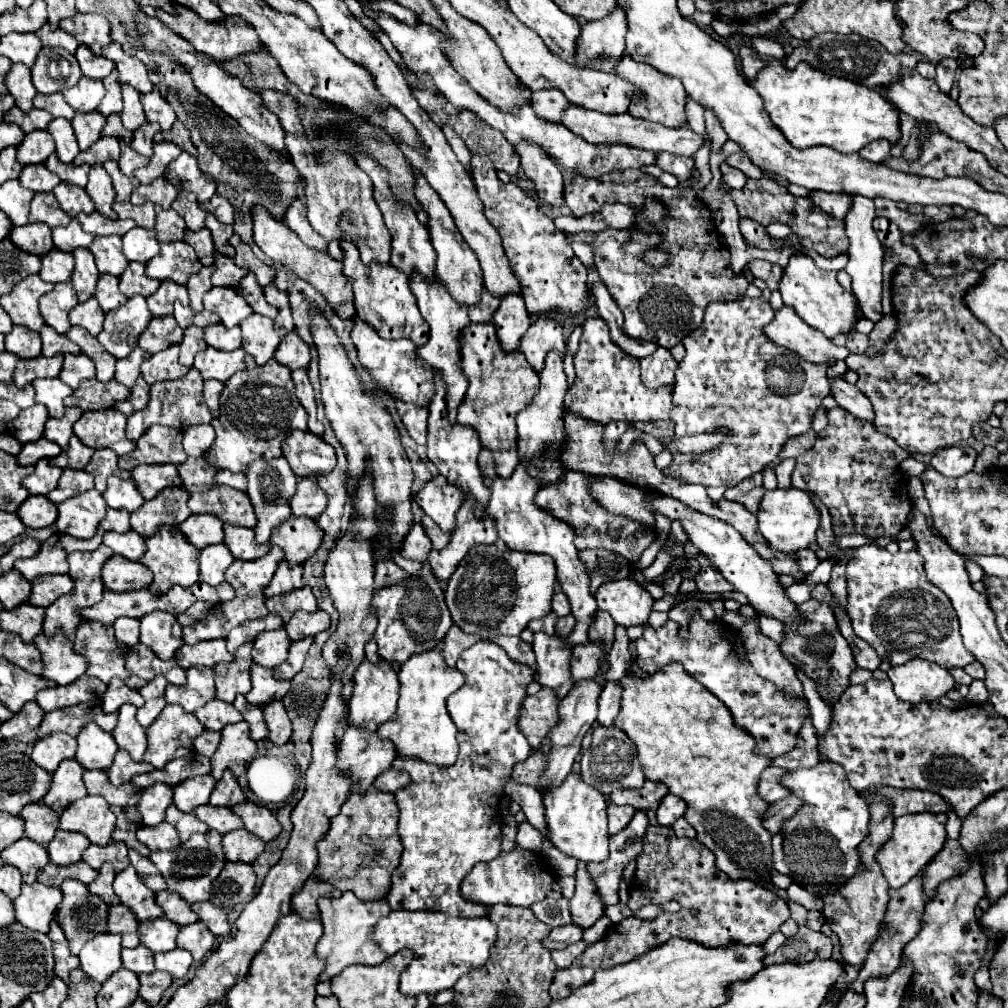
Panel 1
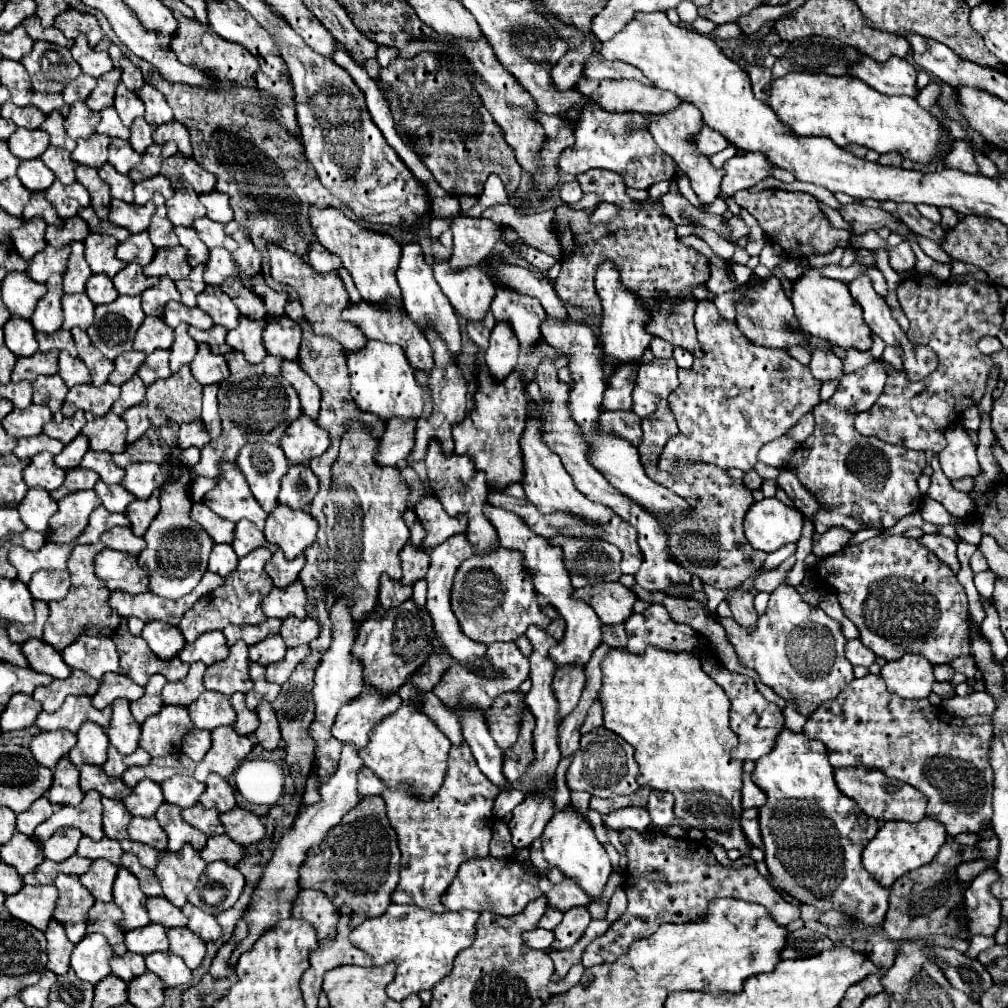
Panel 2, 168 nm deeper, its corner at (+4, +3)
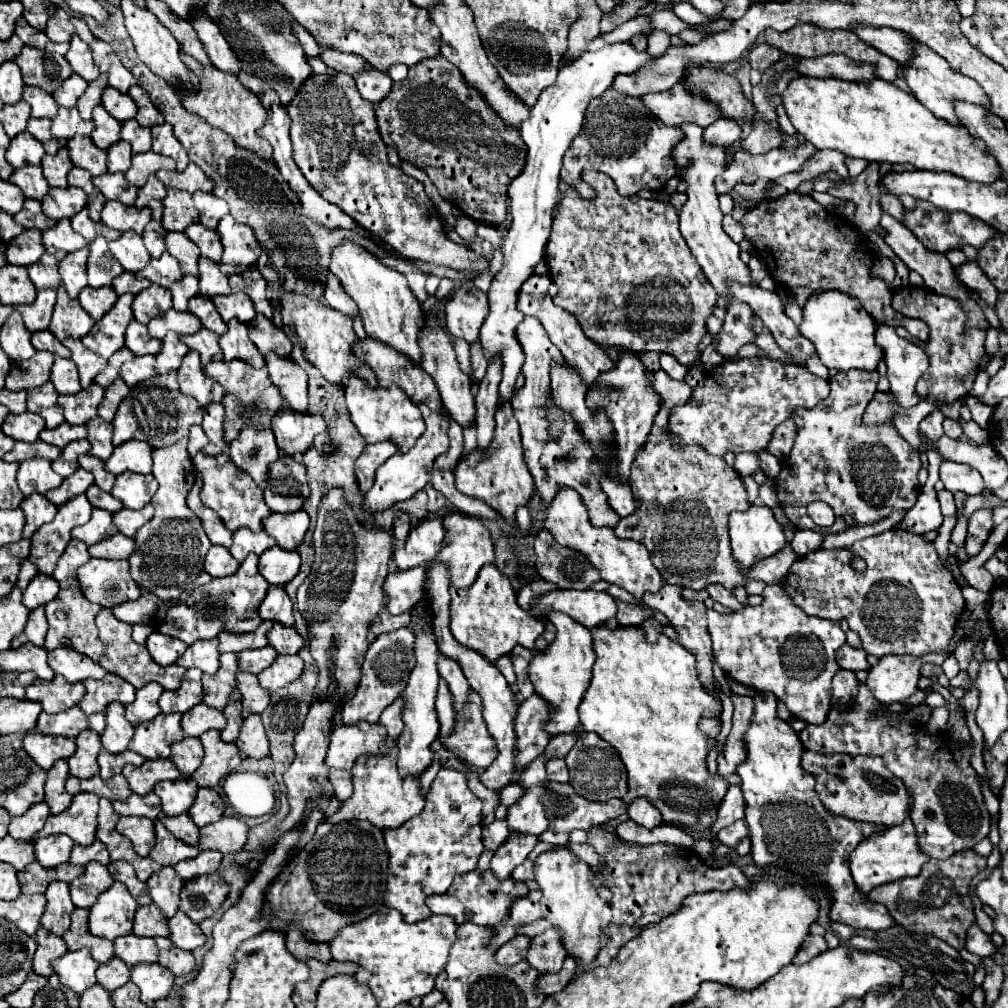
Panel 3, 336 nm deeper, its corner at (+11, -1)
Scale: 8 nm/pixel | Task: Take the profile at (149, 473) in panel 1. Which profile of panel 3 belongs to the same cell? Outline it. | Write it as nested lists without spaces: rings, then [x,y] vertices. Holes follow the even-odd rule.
[[[125,471],[117,475],[111,495],[115,499],[121,499],[123,505],[129,509],[141,509],[151,501],[155,491],[157,491],[157,481],[151,473],[141,475],[141,473]]]

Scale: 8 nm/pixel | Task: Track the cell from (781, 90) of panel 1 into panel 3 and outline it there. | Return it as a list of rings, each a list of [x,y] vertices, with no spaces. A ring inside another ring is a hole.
[[[799,77],[793,79],[785,93],[781,95],[783,107],[797,129],[807,141],[811,141],[817,149],[835,149],[845,153],[847,157],[861,157],[867,161],[889,161],[889,163],[911,163],[915,169],[927,171],[947,171],[959,175],[967,181],[989,183],[999,177],[999,167],[989,159],[985,145],[969,135],[963,125],[953,127],[947,121],[937,119],[929,109],[925,109],[911,93],[899,89],[887,81],[871,81],[871,83],[853,83],[843,79],[813,79]]]

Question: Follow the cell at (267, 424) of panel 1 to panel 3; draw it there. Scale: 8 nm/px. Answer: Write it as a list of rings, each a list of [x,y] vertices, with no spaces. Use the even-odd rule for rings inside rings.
[[[217,361],[205,365],[205,373],[213,375],[215,381],[219,381],[225,389],[225,397],[221,399],[221,405],[225,407],[225,423],[223,423],[223,435],[225,443],[231,443],[239,437],[243,427],[271,427],[271,419],[283,409],[283,397],[275,385],[269,385],[265,381],[263,371],[251,373],[249,365],[245,361]]]

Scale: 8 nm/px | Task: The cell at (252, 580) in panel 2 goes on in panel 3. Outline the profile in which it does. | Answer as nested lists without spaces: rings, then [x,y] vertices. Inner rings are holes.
[[[249,553],[233,575],[213,579],[209,585],[197,587],[191,593],[189,601],[185,599],[183,603],[169,609],[165,625],[161,625],[159,631],[165,635],[171,635],[171,637],[177,637],[189,645],[197,639],[215,637],[227,625],[231,631],[237,631],[237,633],[255,631],[261,625],[261,617],[259,617],[257,609],[259,609],[259,605],[265,599],[265,593],[269,589],[269,583],[257,571],[257,561],[259,561],[259,557],[255,553]]]

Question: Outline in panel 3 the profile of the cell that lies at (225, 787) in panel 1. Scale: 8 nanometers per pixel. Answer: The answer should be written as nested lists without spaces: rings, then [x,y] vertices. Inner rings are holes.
[[[199,789],[197,797],[189,809],[189,815],[197,827],[205,827],[223,817],[225,801],[215,789]]]

